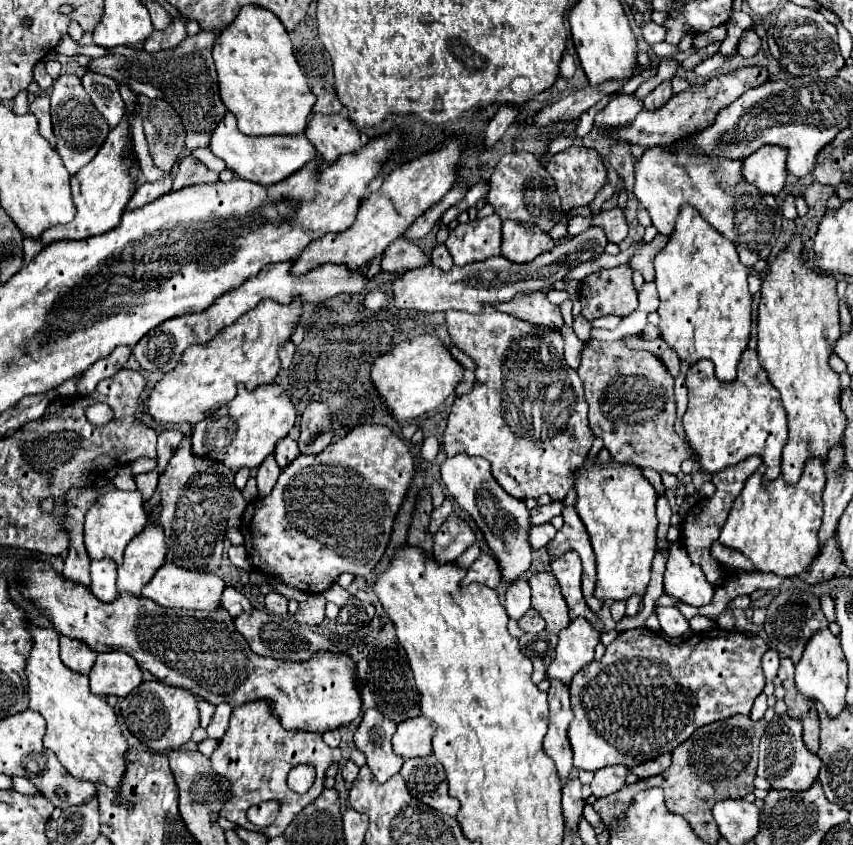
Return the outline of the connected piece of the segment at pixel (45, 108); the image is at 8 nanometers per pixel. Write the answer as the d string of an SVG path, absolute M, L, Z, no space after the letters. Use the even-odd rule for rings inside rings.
M39 95L33 99L29 111L37 117L39 121L39 131L41 135L51 143L51 147L55 147L55 135L53 135L53 127L51 127L51 113L49 113L49 97L47 95Z

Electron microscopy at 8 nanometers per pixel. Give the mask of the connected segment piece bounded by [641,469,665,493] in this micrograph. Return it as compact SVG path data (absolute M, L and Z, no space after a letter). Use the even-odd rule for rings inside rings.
M641 469L641 473L643 473L643 477L655 487L657 493L665 491L665 487L663 487L663 483L661 483L661 475L659 475L657 471L653 471L653 469Z

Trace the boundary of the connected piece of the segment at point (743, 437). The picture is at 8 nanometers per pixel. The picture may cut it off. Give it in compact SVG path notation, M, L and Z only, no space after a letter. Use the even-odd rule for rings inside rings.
M745 349L737 379L731 383L719 383L713 377L711 361L697 361L687 373L687 387L689 405L683 415L683 431L705 473L715 475L751 455L759 455L767 467L763 477L765 483L781 475L781 449L787 441L785 409L781 405L779 391L769 383L755 351Z

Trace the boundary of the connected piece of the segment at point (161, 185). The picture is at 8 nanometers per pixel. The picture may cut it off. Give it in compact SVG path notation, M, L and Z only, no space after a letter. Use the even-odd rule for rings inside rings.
M157 181L157 183L143 183L137 187L135 195L131 197L127 209L137 209L137 207L143 207L151 201L155 201L157 197L165 195L171 191L171 183L169 181Z

